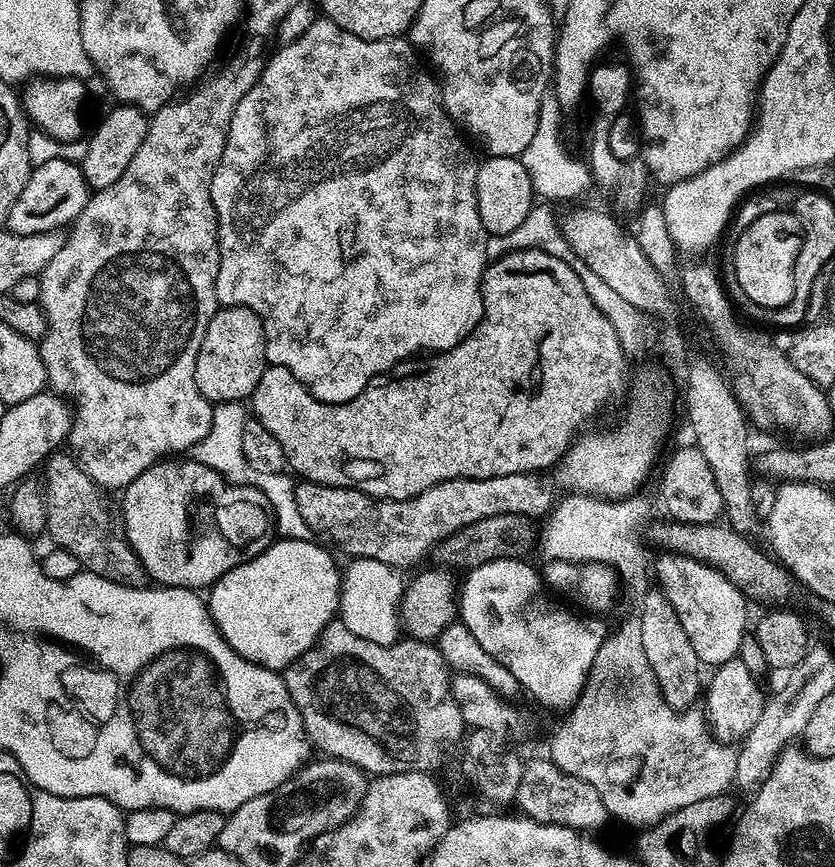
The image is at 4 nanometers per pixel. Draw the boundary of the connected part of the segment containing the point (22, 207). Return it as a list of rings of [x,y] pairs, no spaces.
[[[59,159],[35,165],[32,177],[22,188],[22,194],[18,194],[18,202],[10,206],[7,231],[42,234],[67,229],[82,214],[89,195],[88,182],[77,161]]]

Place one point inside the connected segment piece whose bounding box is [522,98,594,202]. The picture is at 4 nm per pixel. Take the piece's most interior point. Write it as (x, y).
(556, 173)

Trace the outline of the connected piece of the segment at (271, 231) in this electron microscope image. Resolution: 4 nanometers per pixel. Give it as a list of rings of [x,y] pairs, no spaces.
[[[317,18],[298,39],[277,47],[277,49],[276,53],[273,51],[267,57],[264,72],[261,74],[259,82],[248,91],[246,98],[242,98],[242,102],[238,102],[238,110],[234,110],[234,118],[230,118],[230,130],[226,138],[226,146],[222,150],[222,158],[216,163],[216,169],[212,175],[210,194],[212,195],[214,210],[216,211],[218,246],[220,247],[220,265],[216,275],[216,302],[217,305],[225,308],[246,306],[250,310],[254,310],[254,314],[258,314],[258,318],[264,327],[267,363],[277,364],[286,370],[290,370],[290,374],[294,374],[294,378],[298,378],[303,382],[322,402],[327,404],[345,404],[354,398],[358,398],[358,394],[362,394],[362,390],[367,388],[374,378],[380,378],[385,374],[391,373],[397,364],[407,361],[409,358],[419,357],[421,354],[449,352],[454,346],[458,346],[462,340],[465,340],[478,327],[480,320],[484,317],[482,281],[490,261],[486,254],[486,242],[489,234],[482,226],[482,218],[478,214],[478,202],[476,201],[476,179],[478,178],[480,165],[478,156],[475,156],[468,149],[467,142],[469,143],[469,141],[462,135],[461,129],[449,118],[448,111],[444,108],[444,96],[440,92],[437,77],[425,67],[417,49],[413,48],[407,39],[395,38],[366,41],[363,38],[358,38],[355,34],[342,30],[333,20]]]

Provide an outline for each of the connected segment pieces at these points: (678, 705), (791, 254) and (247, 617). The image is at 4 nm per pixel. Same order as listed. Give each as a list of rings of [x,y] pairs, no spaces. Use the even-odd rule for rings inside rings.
[[[649,589],[640,603],[642,610],[638,613],[638,619],[642,630],[643,653],[646,654],[647,662],[655,672],[664,700],[676,711],[685,711],[693,705],[691,703],[697,696],[699,699],[702,692],[700,659],[678,619],[678,614],[660,589]]]
[[[789,210],[765,214],[751,224],[742,238],[734,241],[733,248],[736,249],[732,252],[732,268],[736,271],[736,284],[744,291],[749,305],[777,308],[786,306],[786,302],[794,298],[794,262],[798,258],[801,239],[800,219],[795,211]]]
[[[287,538],[277,539],[262,554],[258,554],[253,560],[247,560],[245,564],[234,566],[234,570],[230,570],[226,574],[222,574],[222,578],[218,578],[216,583],[211,585],[210,591],[206,596],[208,612],[212,616],[212,620],[218,626],[218,630],[223,634],[224,641],[227,642],[236,653],[242,658],[246,658],[250,662],[254,662],[263,668],[271,668],[273,670],[283,670],[291,666],[302,654],[306,654],[306,650],[313,648],[323,634],[324,629],[337,619],[340,611],[340,578],[342,575],[341,565],[336,565],[336,560],[323,548],[322,545],[316,544],[315,539],[310,540],[290,540]]]

